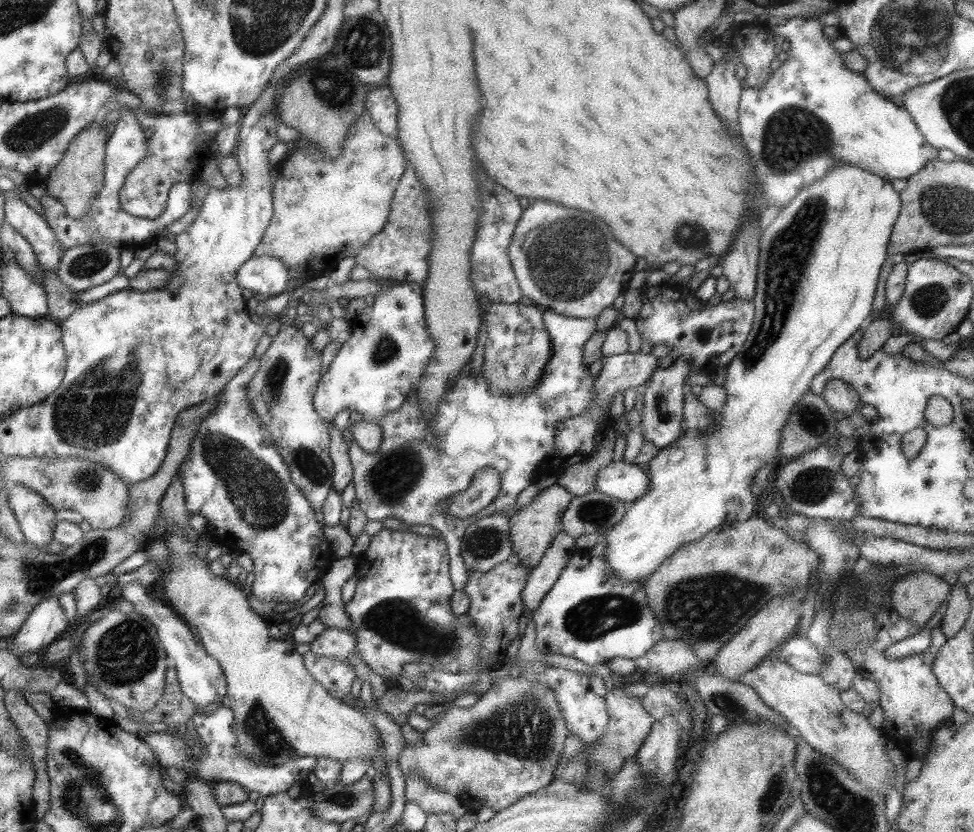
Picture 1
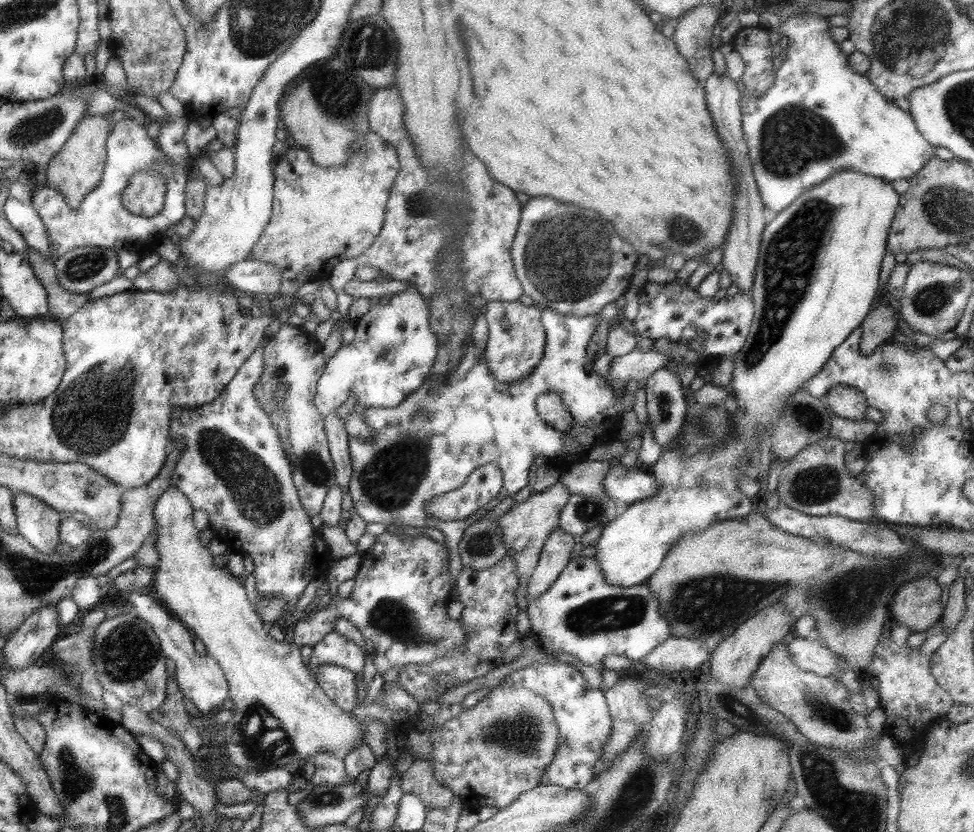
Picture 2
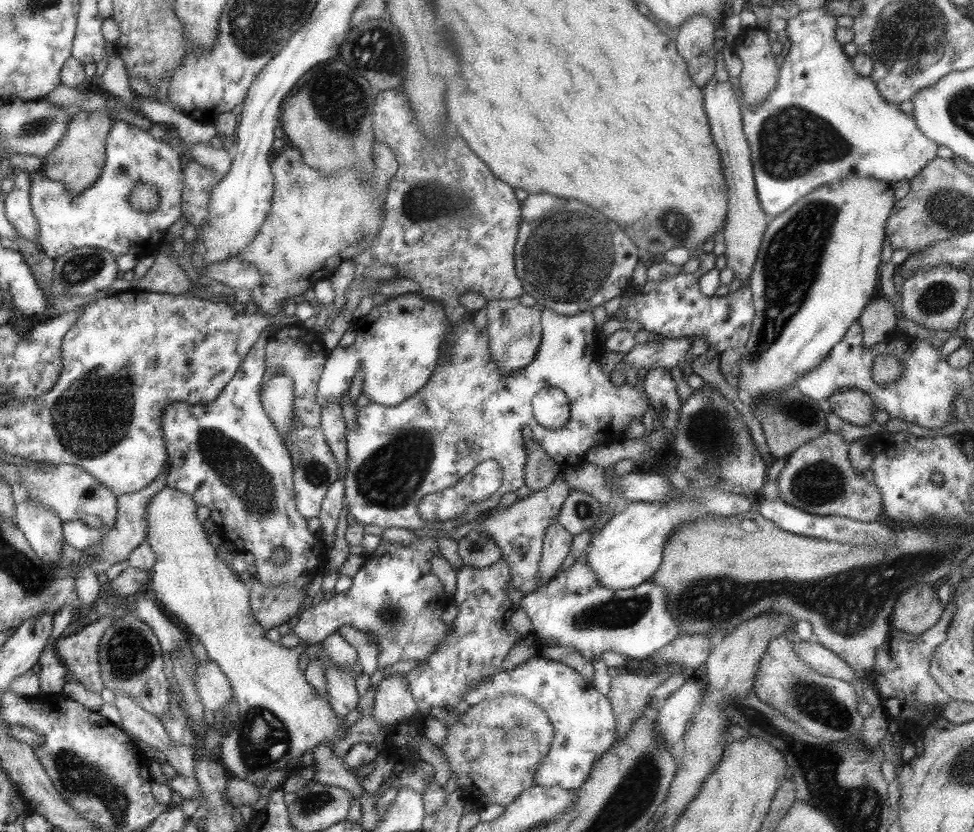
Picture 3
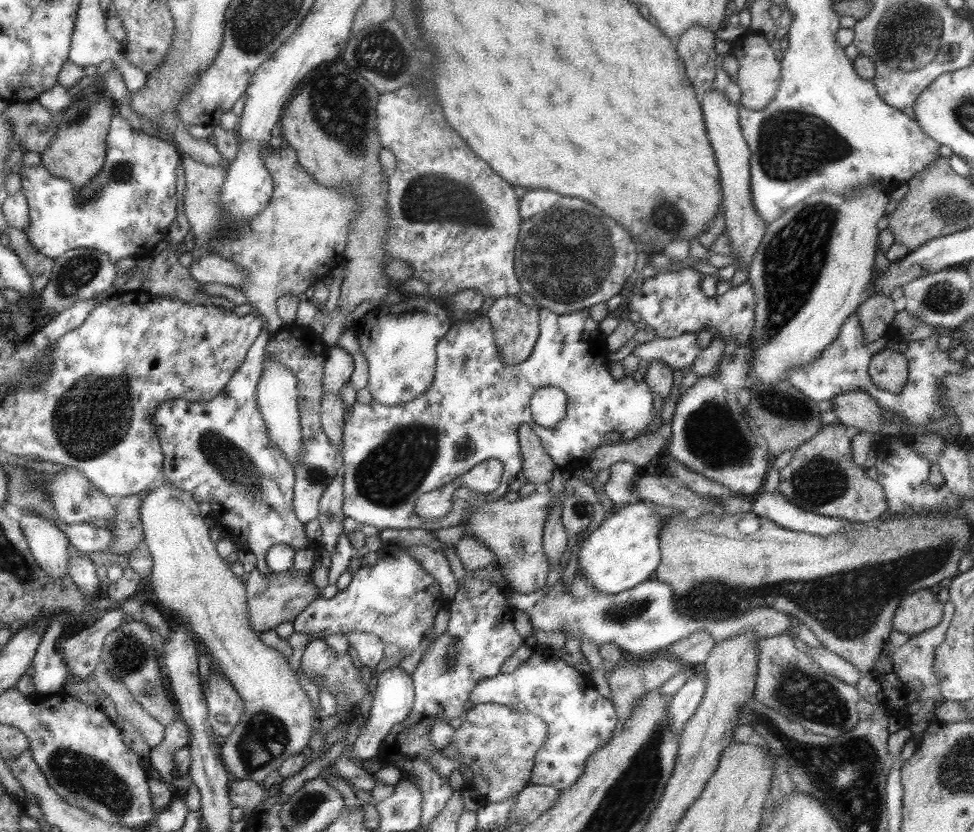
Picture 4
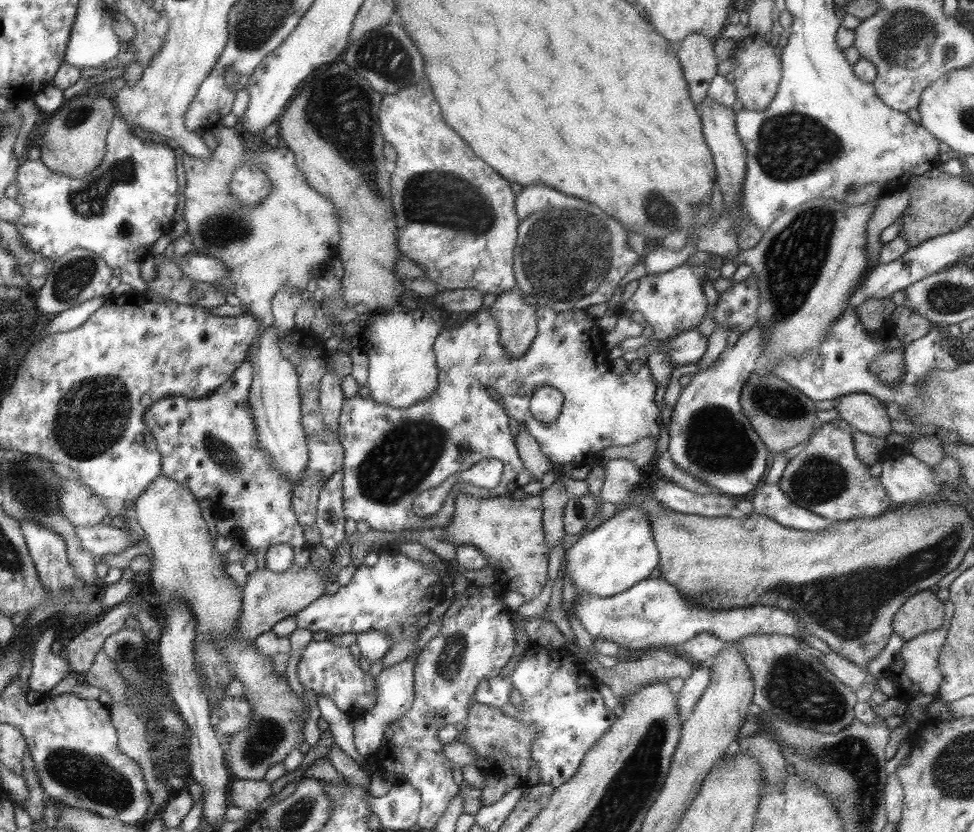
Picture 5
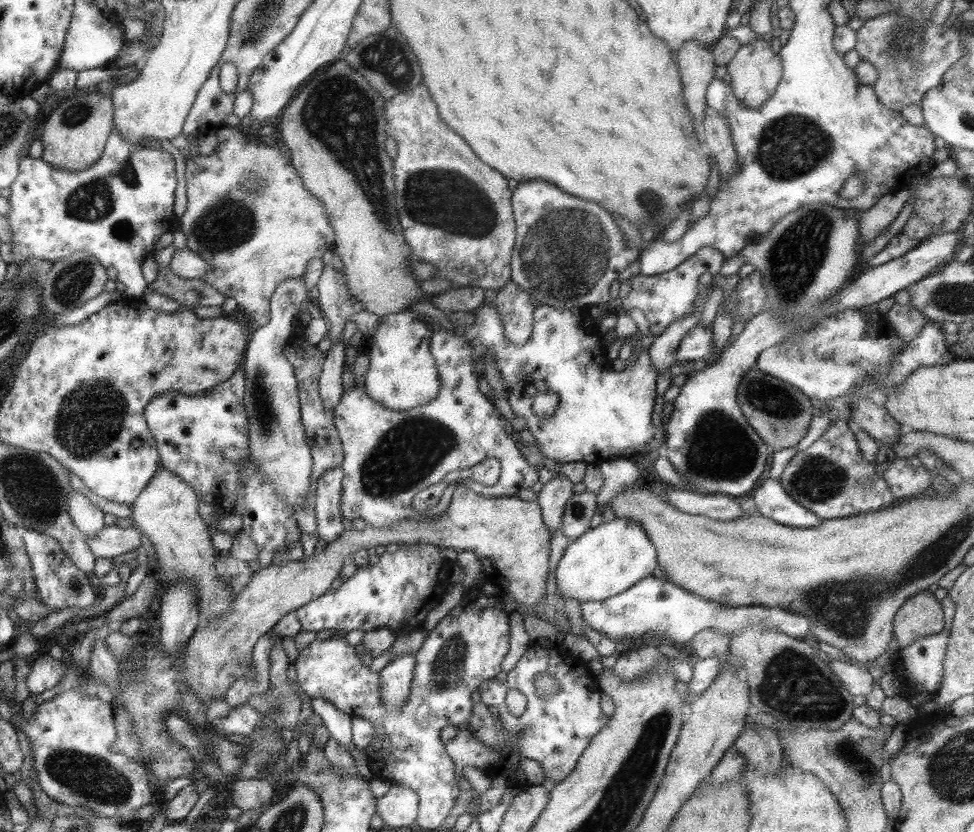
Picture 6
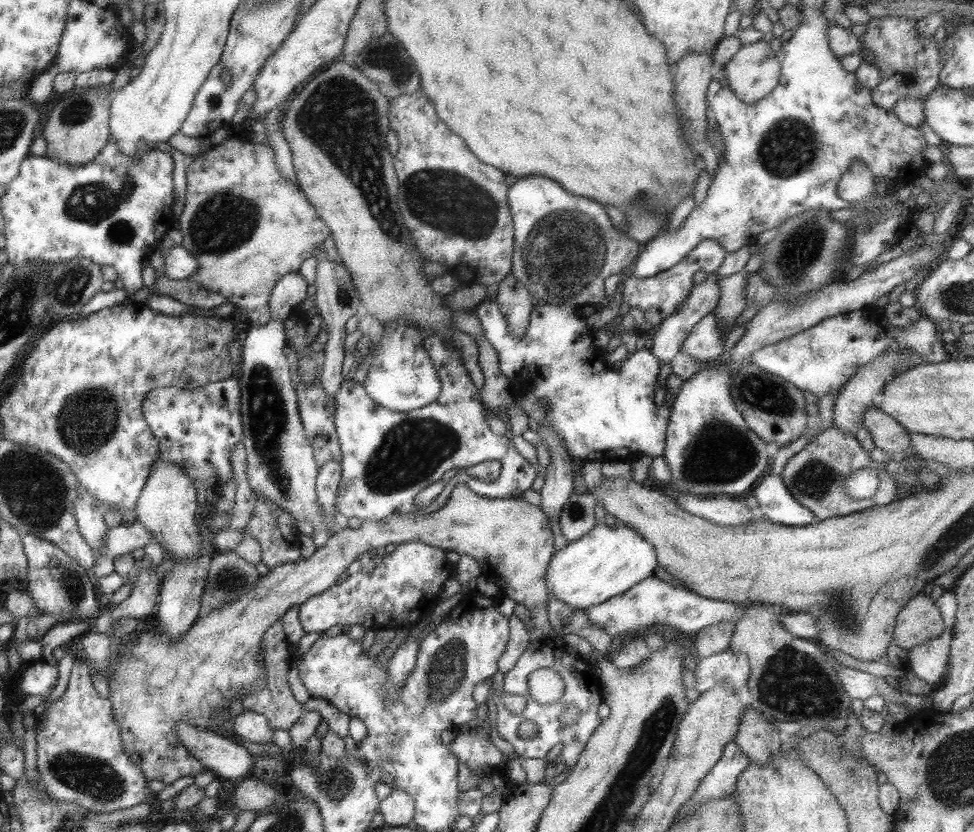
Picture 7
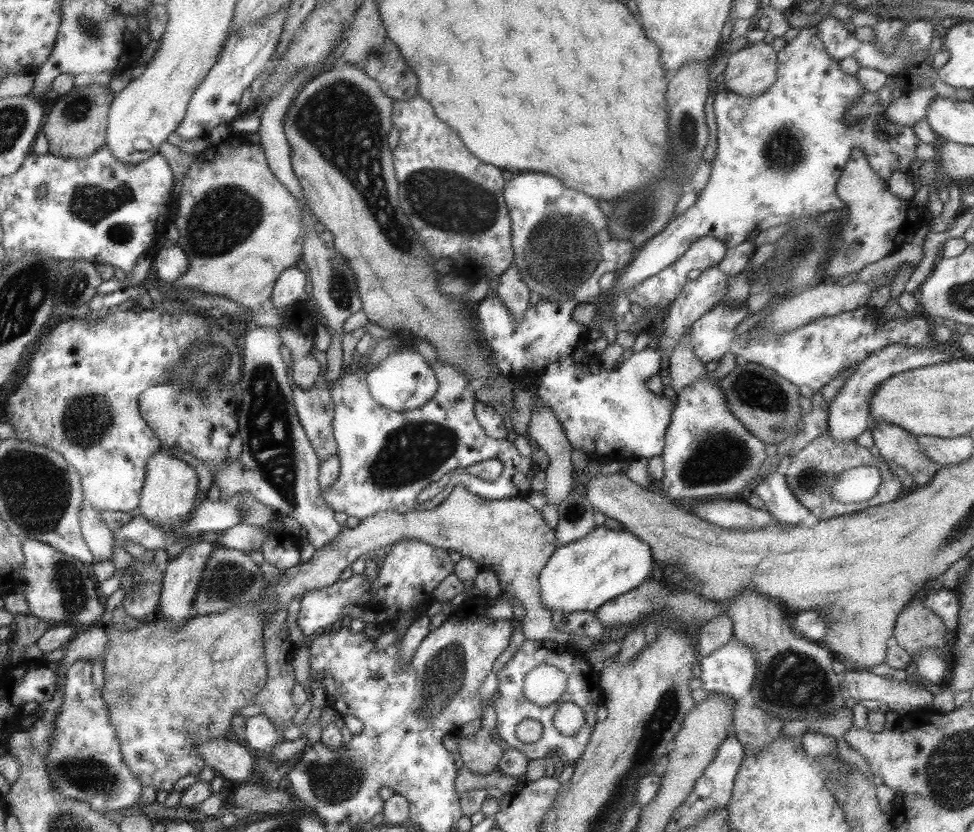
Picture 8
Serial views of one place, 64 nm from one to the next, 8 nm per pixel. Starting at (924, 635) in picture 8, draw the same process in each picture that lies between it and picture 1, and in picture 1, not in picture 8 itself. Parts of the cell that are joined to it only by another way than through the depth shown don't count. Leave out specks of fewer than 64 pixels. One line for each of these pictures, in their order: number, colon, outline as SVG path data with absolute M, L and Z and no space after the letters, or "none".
1: M909 572L895 580L891 588L891 608L899 618L921 628L935 616L941 602L947 600L949 588L945 578L927 572Z
2: M915 578L897 588L889 604L889 614L897 626L905 626L911 634L927 632L943 616L939 598L941 586L935 578Z
3: M915 584L901 592L891 612L891 630L923 636L943 616L945 606L937 602L937 590L929 584Z
4: M919 588L903 596L893 614L891 628L893 632L907 634L909 638L913 638L937 626L943 618L943 612L943 604L937 600L937 596L927 588Z
5: M929 590L909 596L893 616L893 634L905 642L943 626L945 606Z
6: M917 594L909 598L893 618L893 638L899 648L907 644L941 632L945 626L945 614L941 610L941 600L935 600L933 594Z
7: M919 594L897 612L893 640L899 648L911 650L943 634L943 628L943 612L937 610L935 600Z

